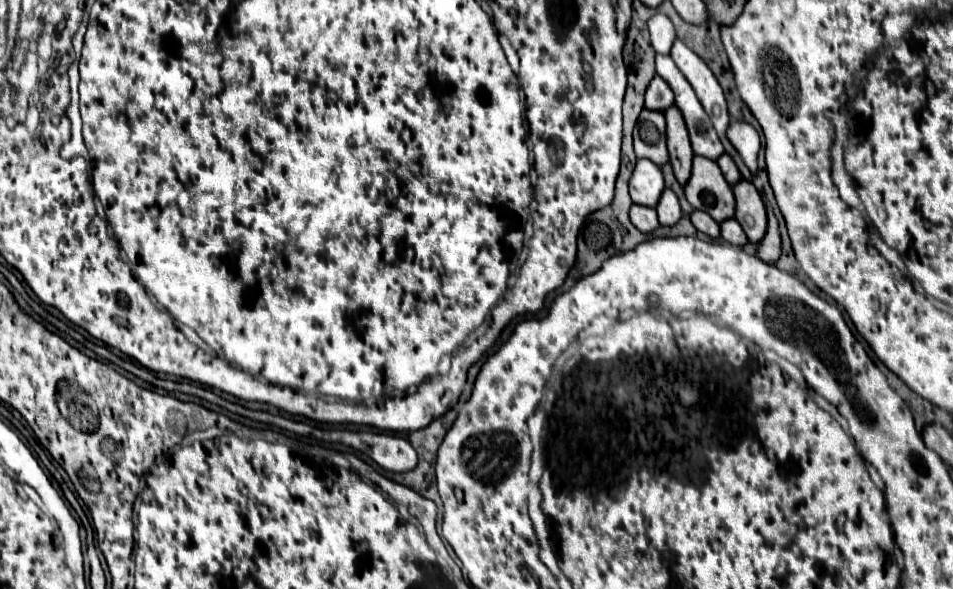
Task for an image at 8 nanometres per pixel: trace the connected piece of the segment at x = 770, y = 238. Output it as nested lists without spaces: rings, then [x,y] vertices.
[[[767,208],[769,212],[769,228],[767,228],[767,234],[765,238],[759,242],[759,248],[757,248],[757,256],[765,262],[775,262],[781,254],[781,238],[779,238],[779,228],[777,228],[777,218],[773,216],[773,212]]]

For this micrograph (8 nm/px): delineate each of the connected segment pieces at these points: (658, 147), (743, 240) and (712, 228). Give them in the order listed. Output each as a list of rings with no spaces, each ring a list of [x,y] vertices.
[[[643,110],[633,130],[633,144],[637,158],[649,158],[663,166],[669,160],[665,138],[665,116],[657,110]]]
[[[735,218],[721,222],[721,236],[733,246],[745,246],[747,244],[747,236],[743,234],[743,228],[739,226],[739,222]]]
[[[695,210],[693,214],[691,214],[691,222],[693,222],[693,226],[699,230],[699,232],[703,232],[703,234],[707,234],[707,236],[711,236],[711,238],[717,238],[719,236],[719,222],[715,222],[711,216],[707,216],[705,212],[701,212],[701,210]]]

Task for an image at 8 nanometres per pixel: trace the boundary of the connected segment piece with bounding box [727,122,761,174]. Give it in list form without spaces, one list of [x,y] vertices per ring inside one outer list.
[[[733,122],[729,126],[729,130],[727,130],[727,138],[737,148],[737,152],[741,154],[741,158],[749,166],[749,170],[755,174],[755,170],[757,170],[757,154],[759,154],[759,148],[761,148],[759,132],[747,122]]]

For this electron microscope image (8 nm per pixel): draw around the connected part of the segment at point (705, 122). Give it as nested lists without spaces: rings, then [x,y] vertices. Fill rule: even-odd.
[[[657,54],[655,64],[657,64],[657,74],[663,80],[667,80],[667,84],[675,94],[675,104],[683,112],[693,152],[717,160],[723,154],[723,144],[719,142],[715,128],[711,126],[711,118],[707,118],[707,112],[703,112],[703,104],[695,98],[695,90],[691,90],[691,84],[687,82],[687,78],[683,78],[681,70],[675,66],[671,56]]]

